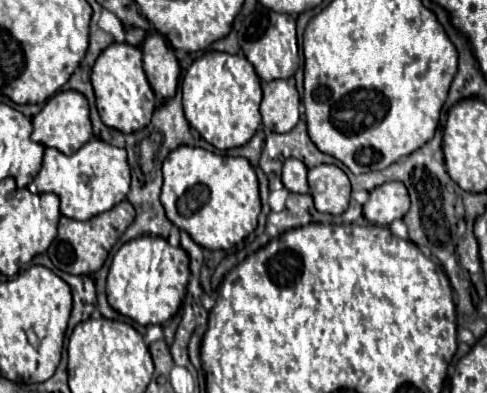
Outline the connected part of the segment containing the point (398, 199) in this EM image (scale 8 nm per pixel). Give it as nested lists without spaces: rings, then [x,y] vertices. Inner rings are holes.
[[[392,180],[388,184],[376,186],[370,192],[368,202],[364,204],[364,218],[370,224],[388,226],[394,220],[402,218],[410,208],[410,196],[404,184],[398,180]]]

